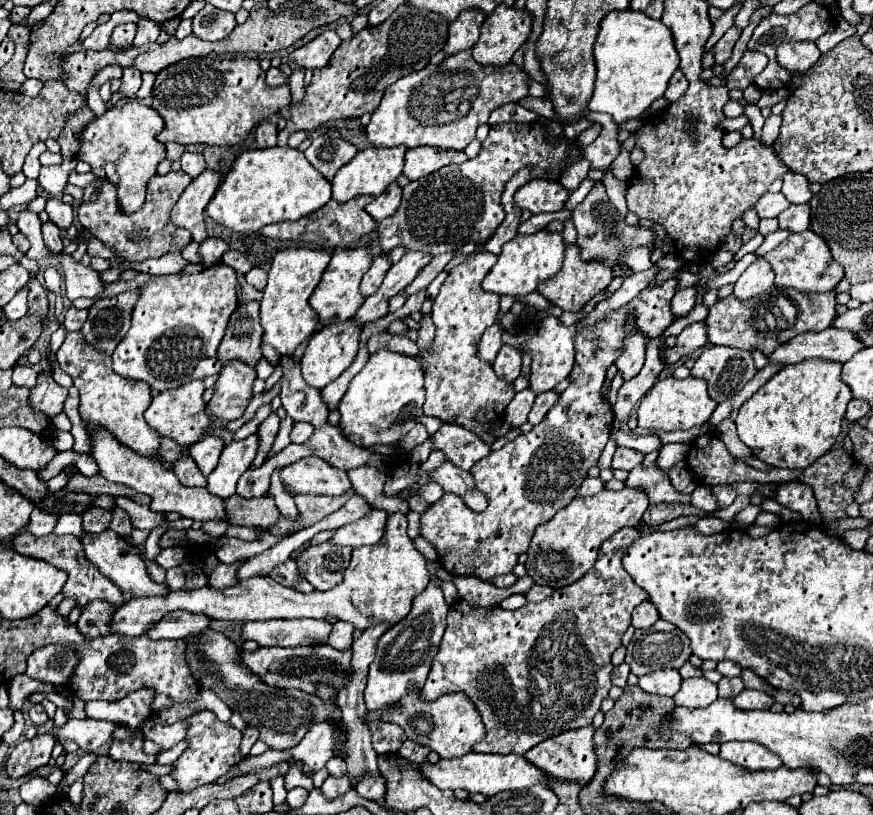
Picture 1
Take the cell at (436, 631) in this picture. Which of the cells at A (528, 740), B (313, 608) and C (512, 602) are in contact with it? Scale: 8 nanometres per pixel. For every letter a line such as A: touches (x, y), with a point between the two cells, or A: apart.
A: touches (438, 646)
B: touches (412, 604)
C: apart

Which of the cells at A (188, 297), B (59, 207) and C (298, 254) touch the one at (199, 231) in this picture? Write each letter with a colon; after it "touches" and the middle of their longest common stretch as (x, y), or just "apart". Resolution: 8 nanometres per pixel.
A: apart
B: apart
C: apart

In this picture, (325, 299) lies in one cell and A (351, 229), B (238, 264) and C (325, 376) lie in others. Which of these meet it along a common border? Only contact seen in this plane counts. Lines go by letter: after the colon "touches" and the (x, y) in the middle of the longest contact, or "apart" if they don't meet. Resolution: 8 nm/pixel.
A: touches (341, 248)
B: apart
C: touches (336, 323)

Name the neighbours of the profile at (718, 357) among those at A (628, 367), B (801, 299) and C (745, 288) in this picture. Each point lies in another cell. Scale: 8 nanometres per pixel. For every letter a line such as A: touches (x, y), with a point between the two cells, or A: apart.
A: apart
B: touches (730, 347)
C: apart

